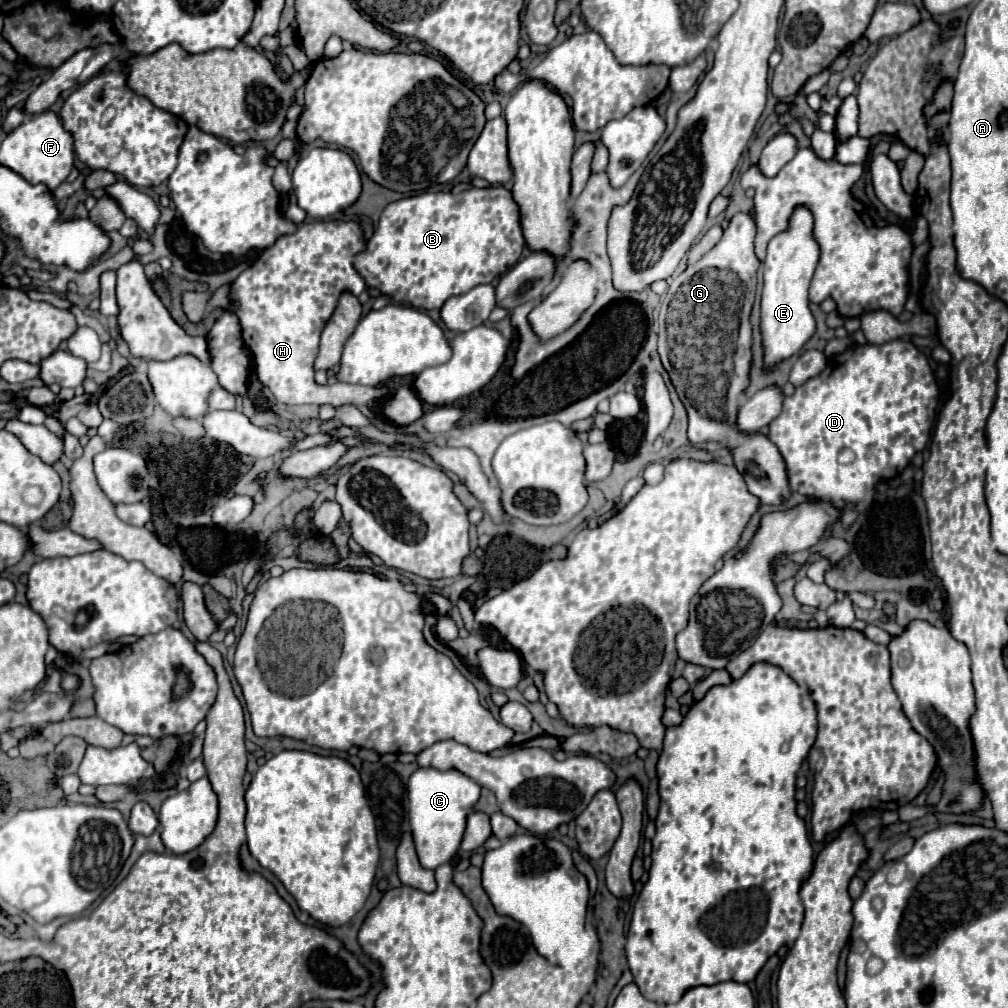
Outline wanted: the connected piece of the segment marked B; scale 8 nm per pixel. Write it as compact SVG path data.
M503 186L471 188L459 194L427 192L401 198L387 204L381 212L379 224L367 240L365 250L355 256L355 268L367 286L377 288L391 300L411 304L421 310L439 310L451 296L461 296L477 284L491 282L495 276L509 272L519 262L525 248L519 220L519 204L515 204L511 192Z

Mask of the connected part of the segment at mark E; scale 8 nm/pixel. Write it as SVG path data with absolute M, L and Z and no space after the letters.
M797 208L789 220L789 228L771 238L763 262L763 292L761 292L761 338L763 338L763 368L775 370L783 360L797 354L815 334L815 318L809 310L807 288L819 262L819 246L813 238L813 216L807 208Z

